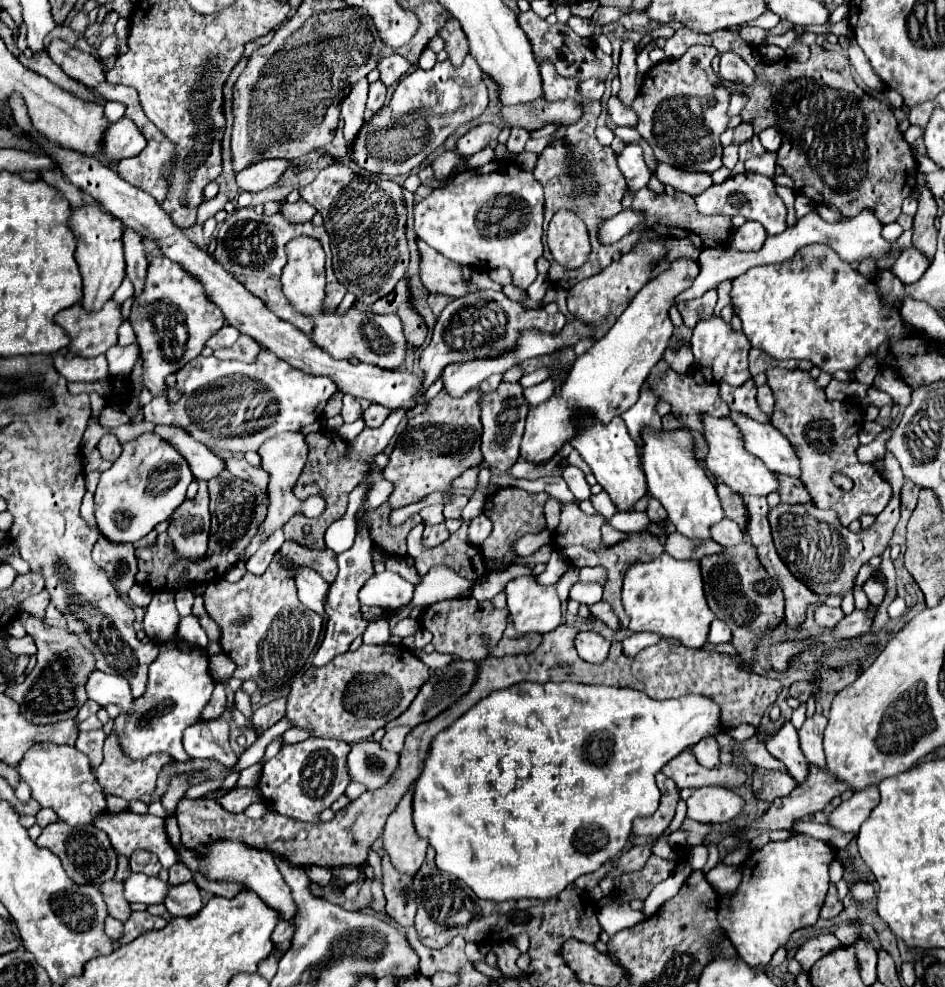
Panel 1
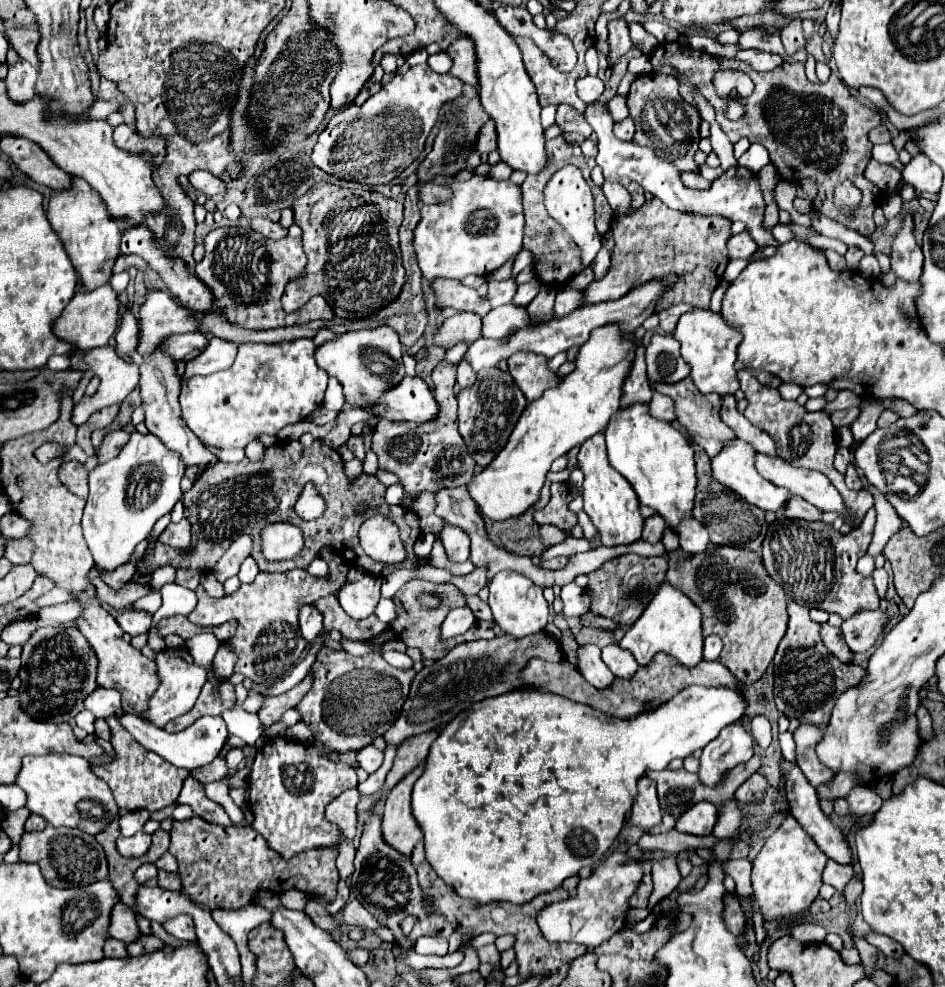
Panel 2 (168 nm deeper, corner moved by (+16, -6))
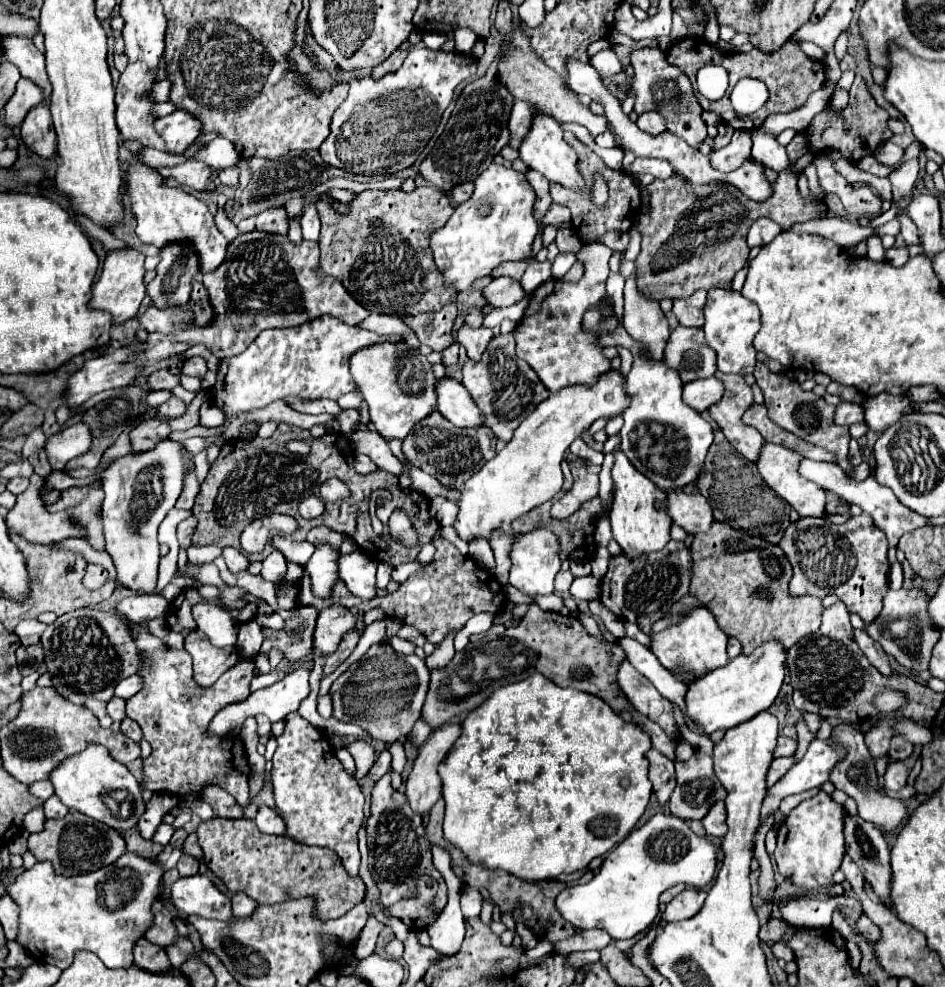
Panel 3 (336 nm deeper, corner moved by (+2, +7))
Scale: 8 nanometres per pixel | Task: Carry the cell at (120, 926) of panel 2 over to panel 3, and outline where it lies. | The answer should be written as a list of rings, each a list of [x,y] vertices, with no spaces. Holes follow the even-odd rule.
[[[158,900],[154,902],[154,926],[146,932],[146,938],[156,946],[168,946],[170,942],[178,940],[178,930],[174,926],[174,916],[164,908]]]

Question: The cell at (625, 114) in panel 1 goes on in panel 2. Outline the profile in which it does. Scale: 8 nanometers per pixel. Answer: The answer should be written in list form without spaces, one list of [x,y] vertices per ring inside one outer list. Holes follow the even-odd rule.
[[[626,117],[624,121],[614,123],[614,135],[622,141],[630,141],[634,135],[634,121],[630,117]]]

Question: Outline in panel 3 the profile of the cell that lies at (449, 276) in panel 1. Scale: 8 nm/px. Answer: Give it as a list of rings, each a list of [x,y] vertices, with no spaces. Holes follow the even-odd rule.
[[[494,278],[486,288],[484,296],[492,306],[512,306],[526,296],[520,282],[512,278]]]

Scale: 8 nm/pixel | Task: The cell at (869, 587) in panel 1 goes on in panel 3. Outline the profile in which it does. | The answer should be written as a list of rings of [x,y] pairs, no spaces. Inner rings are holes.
[[[802,518],[794,524],[790,524],[790,528],[786,530],[784,538],[778,544],[786,558],[790,560],[792,568],[794,568],[794,576],[790,580],[788,592],[792,596],[816,596],[816,598],[824,598],[828,594],[836,594],[848,608],[848,612],[856,612],[864,624],[874,622],[874,618],[880,614],[882,610],[882,598],[888,592],[888,540],[886,534],[882,530],[878,530],[868,518],[860,518],[860,528],[854,524],[844,524],[844,526],[836,526],[832,522],[828,522],[826,518]]]

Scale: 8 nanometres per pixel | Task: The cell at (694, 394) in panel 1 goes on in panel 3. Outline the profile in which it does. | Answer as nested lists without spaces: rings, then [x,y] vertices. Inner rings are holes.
[[[716,372],[716,378],[724,382],[726,392],[718,404],[710,406],[710,416],[716,420],[728,442],[742,456],[746,456],[750,462],[758,462],[758,454],[764,446],[764,440],[758,430],[742,422],[742,414],[754,404],[752,388],[744,382],[740,374]]]

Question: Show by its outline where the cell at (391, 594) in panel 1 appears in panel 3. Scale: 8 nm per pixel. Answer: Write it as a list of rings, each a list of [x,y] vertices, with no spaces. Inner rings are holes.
[[[362,550],[340,556],[340,580],[358,598],[372,598],[376,592],[376,562]]]

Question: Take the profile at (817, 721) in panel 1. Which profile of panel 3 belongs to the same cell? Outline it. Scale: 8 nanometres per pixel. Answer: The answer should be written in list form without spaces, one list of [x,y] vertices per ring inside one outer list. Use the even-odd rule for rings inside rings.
[[[846,724],[846,726],[836,728],[836,730],[832,732],[832,738],[848,750],[848,756],[832,770],[830,782],[832,782],[838,790],[844,790],[850,798],[856,800],[860,818],[864,818],[866,822],[876,824],[876,826],[878,826],[880,830],[884,830],[884,832],[896,832],[898,826],[902,826],[902,822],[906,822],[908,810],[906,810],[906,806],[904,806],[902,800],[884,796],[884,794],[878,792],[878,774],[876,774],[876,768],[874,768],[874,758],[870,756],[868,746],[864,744],[864,734],[862,734],[856,726]]]

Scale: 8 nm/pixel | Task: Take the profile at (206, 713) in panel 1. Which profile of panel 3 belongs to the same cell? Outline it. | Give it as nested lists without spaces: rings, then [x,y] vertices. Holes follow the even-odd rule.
[[[132,622],[128,624],[134,632],[136,646],[142,650],[142,660],[144,660],[142,670],[138,672],[144,678],[144,690],[138,692],[134,698],[128,698],[126,712],[134,722],[138,722],[138,726],[144,732],[144,740],[150,742],[152,746],[150,758],[144,760],[146,788],[152,792],[172,792],[176,796],[190,796],[190,794],[200,794],[206,786],[214,784],[228,790],[240,806],[248,806],[252,802],[256,806],[274,808],[274,792],[270,786],[270,778],[268,778],[268,784],[264,784],[264,788],[256,796],[250,794],[250,786],[248,786],[250,764],[248,764],[248,754],[244,750],[242,740],[240,738],[210,738],[210,734],[206,734],[208,724],[212,722],[214,714],[218,714],[218,710],[234,702],[242,702],[250,694],[250,680],[254,678],[254,660],[242,660],[240,664],[224,672],[212,686],[202,688],[192,678],[192,662],[186,650],[172,650],[160,638],[152,636],[144,626],[138,626]]]

